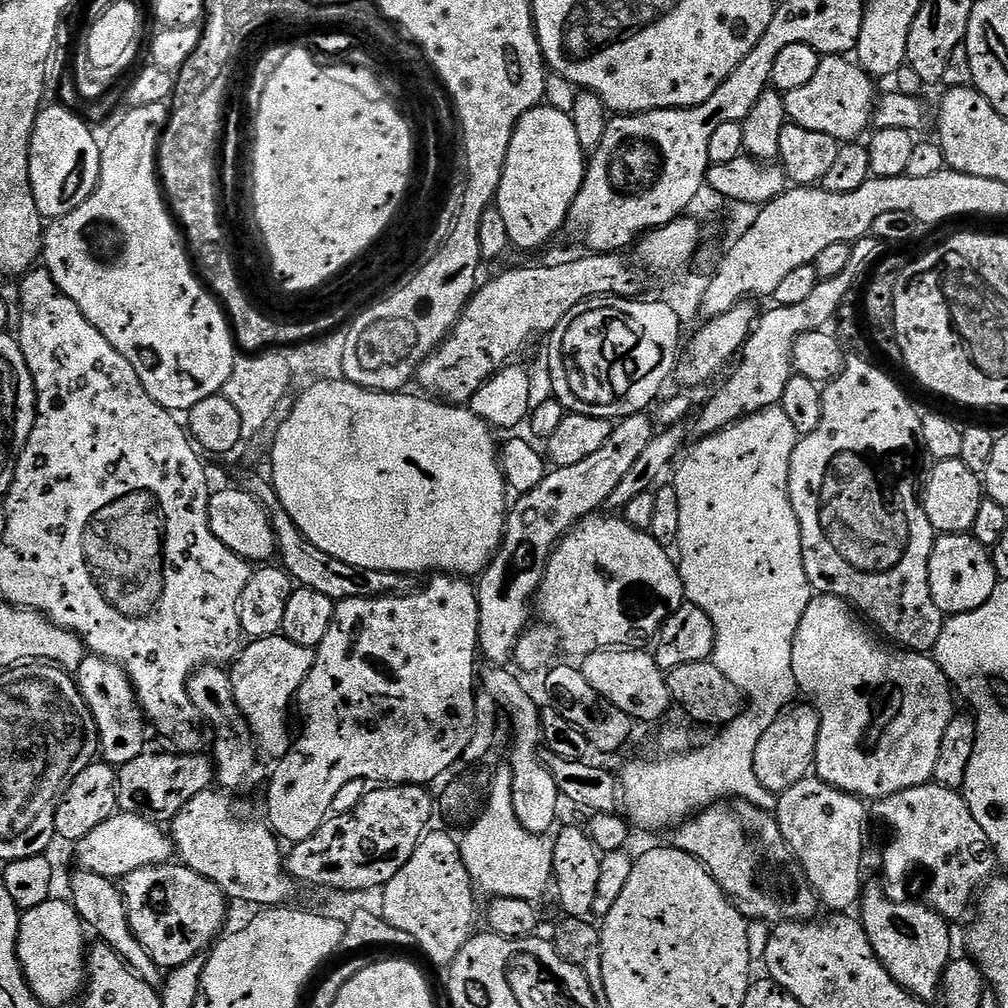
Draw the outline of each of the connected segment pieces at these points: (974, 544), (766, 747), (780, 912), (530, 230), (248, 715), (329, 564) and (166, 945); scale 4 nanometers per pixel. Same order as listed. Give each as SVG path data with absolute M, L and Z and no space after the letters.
M940 534L935 537L928 567L930 594L934 606L945 617L978 610L994 594L998 577L992 553L970 534Z
M793 702L783 708L774 722L762 734L754 756L756 776L768 792L779 794L790 786L809 779L816 762L816 747L820 741L820 714L811 703Z
M726 798L678 824L670 835L671 845L699 860L744 917L756 922L808 922L817 915L818 897L808 880L808 873L782 837L775 815L767 809L748 800Z
M541 106L532 108L526 114L522 114L522 118L516 123L514 130L514 138L510 138L510 150L506 152L506 166L502 170L502 182L498 186L498 194L496 195L495 208L502 214L502 222L506 222L506 231L510 233L510 242L512 248L518 250L521 248L524 252L532 252L535 248L540 248L543 244L548 244L568 223L568 211L574 202L574 198L578 194L578 190L584 185L584 173L586 171L586 150L578 142L578 133L574 131L574 122L571 115L562 110L551 106Z
M282 634L252 640L243 645L230 668L232 697L237 710L252 729L257 749L268 756L283 758L293 746L293 733L288 733L288 707L293 707L294 697L302 682L310 674L316 661L313 649L298 646Z
M273 507L270 515L272 529L276 535L279 563L299 587L318 590L318 594L326 594L326 598L337 602L350 598L402 596L413 591L411 575L390 570L366 570L362 566L350 566L350 562L342 562L342 558L334 558L334 554L326 554L326 550L318 550L318 546L314 546L302 534L302 530L298 530L290 514L286 514L283 508Z
M179 862L151 864L134 870L129 876L123 877L122 891L128 907L130 930L134 930L146 954L150 954L150 958L154 958L154 962L162 970L177 968L182 966L182 962L190 962L190 958L207 953L225 931L224 919L227 918L230 907L228 897L217 884Z

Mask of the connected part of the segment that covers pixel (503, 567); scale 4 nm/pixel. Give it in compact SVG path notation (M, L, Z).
M651 415L626 416L613 427L610 438L590 458L575 466L553 467L534 490L515 497L506 513L504 540L492 555L492 561L478 577L478 652L492 666L513 663L521 634L529 627L528 611L533 611L534 601L544 581L548 559L557 544L577 524L599 513L607 505L610 494L618 482L634 467L634 461L650 446L654 435Z

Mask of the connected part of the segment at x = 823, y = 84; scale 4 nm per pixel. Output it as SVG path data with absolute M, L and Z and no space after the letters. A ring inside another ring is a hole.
M847 55L824 56L814 78L810 78L806 86L783 93L786 114L791 123L806 126L806 130L830 134L830 138L841 142L856 142L869 131L873 123L878 103L876 84L877 81L855 59Z

